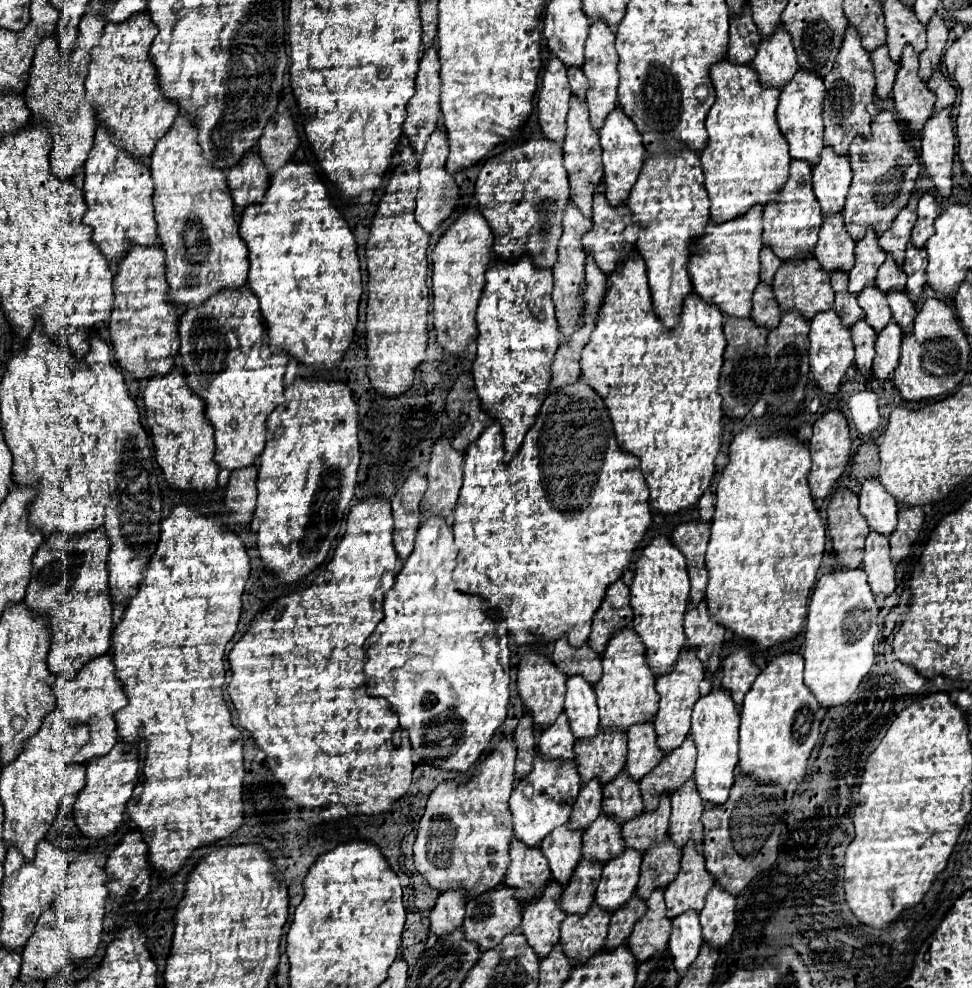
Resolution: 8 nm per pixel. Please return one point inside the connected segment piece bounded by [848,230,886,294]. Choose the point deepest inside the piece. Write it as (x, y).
(869, 257)

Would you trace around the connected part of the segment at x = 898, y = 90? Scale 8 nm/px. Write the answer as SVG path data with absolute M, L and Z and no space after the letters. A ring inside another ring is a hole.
M904 48L898 76L892 90L896 118L906 122L912 132L920 132L928 118L934 114L934 96L918 78L918 56L912 48Z

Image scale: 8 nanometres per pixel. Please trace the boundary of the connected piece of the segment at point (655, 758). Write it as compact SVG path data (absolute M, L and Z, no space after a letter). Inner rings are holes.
M638 724L628 732L628 760L626 772L634 782L642 780L652 768L662 760L660 748L656 748L656 732L654 726Z

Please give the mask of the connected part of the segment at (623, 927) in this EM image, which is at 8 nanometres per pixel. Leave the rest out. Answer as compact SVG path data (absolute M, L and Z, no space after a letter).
M634 894L632 900L624 908L620 908L612 914L608 938L606 938L608 952L612 952L618 946L624 946L628 942L628 936L632 934L634 924L644 916L644 912L646 912L646 904L642 900L638 900L638 896Z

